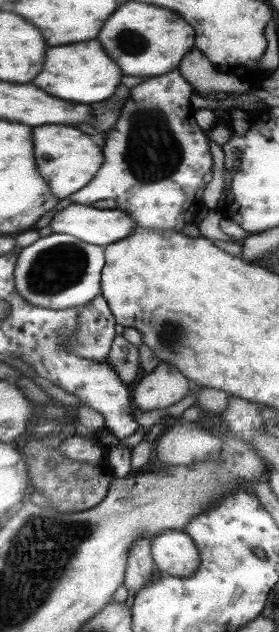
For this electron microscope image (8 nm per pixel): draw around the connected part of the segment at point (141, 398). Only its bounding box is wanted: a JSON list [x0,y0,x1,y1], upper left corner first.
[135,361,190,411]

